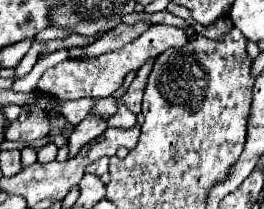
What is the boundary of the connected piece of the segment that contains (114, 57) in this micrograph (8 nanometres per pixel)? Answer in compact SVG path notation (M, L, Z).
M153 25L149 31L145 31L141 37L137 37L135 43L129 43L103 57L97 57L95 61L65 59L63 63L47 69L37 83L37 91L41 91L43 95L57 97L61 101L83 99L83 97L111 97L121 87L121 83L129 71L137 71L139 67L145 65L147 59L157 57L159 53L163 53L171 47L183 47L185 43L187 43L187 37L185 37L183 29L169 27L169 25Z

